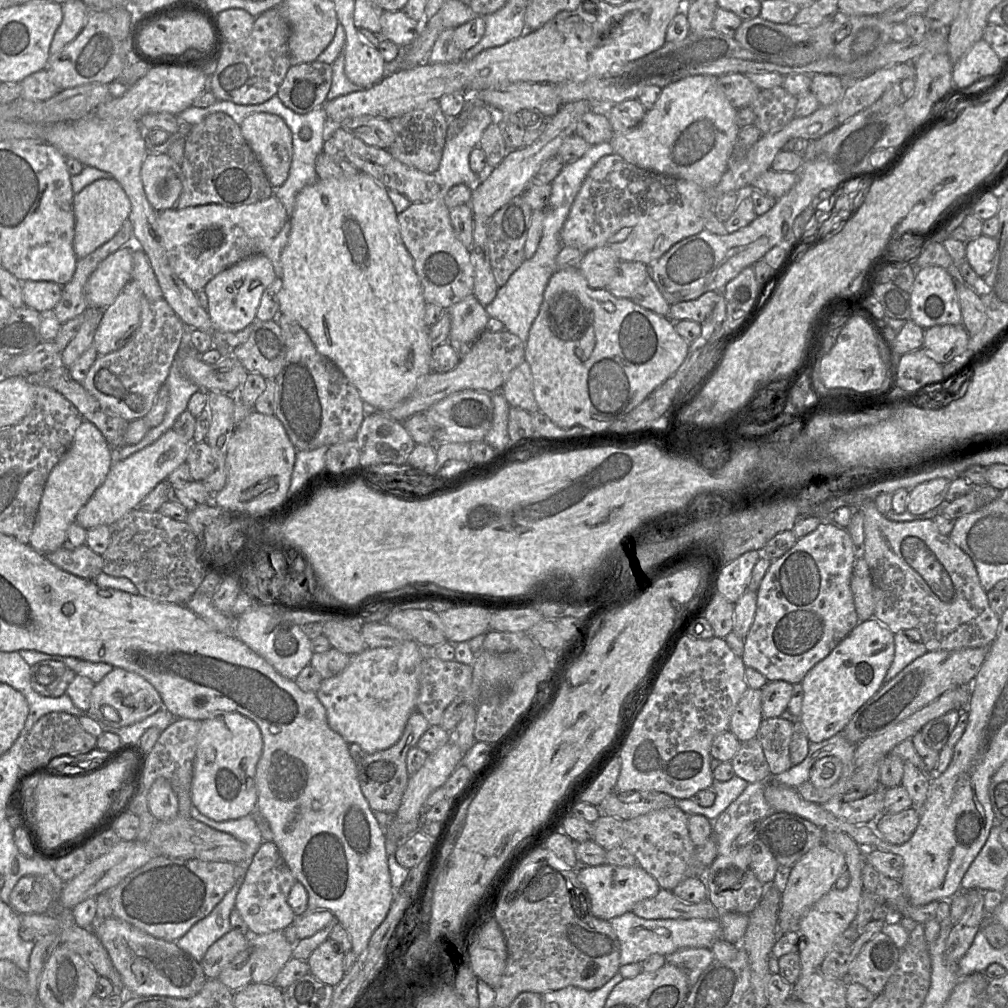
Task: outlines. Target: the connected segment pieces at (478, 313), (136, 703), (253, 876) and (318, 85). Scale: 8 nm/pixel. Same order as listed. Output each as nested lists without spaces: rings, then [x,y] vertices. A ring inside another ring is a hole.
[[[474,293],[445,312],[448,312],[451,317],[449,339],[473,343],[486,330],[489,315]]]
[[[114,668],[100,682],[95,684],[90,696],[89,713],[108,726],[120,728],[140,722],[163,708],[158,691],[145,678],[123,668]],[[102,706],[114,708],[119,716],[117,721],[107,719],[102,713]]]
[[[263,841],[248,866],[235,901],[235,908],[248,926],[251,936],[283,931],[295,922],[296,915],[287,902],[295,881],[277,846],[272,841]]]
[[[315,60],[291,66],[277,95],[298,114],[307,114],[327,101],[332,83],[332,65]]]

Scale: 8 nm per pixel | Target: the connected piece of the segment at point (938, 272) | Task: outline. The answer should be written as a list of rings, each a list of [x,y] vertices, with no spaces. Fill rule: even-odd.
[[[940,266],[916,269],[910,307],[910,319],[923,329],[935,325],[962,324],[953,278]]]

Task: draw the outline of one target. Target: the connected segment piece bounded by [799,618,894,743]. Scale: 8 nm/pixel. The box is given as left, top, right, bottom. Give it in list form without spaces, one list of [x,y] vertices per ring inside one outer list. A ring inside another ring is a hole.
[[[875,618],[857,626],[804,676],[799,720],[810,742],[819,743],[843,731],[856,711],[885,683],[894,658],[894,634]]]

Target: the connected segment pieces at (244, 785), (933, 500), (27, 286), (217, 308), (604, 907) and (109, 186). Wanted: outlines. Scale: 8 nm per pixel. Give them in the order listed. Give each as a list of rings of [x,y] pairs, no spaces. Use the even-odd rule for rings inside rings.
[[[238,712],[220,713],[202,721],[190,789],[191,802],[199,812],[214,821],[251,814],[257,803],[255,774],[262,748],[258,726]]]
[[[936,478],[917,485],[909,491],[906,511],[914,515],[925,514],[945,500],[950,480]]]
[[[50,281],[22,282],[22,295],[25,306],[38,312],[54,309],[62,296],[63,286]]]
[[[253,255],[212,278],[204,287],[208,298],[208,314],[214,328],[220,332],[239,332],[256,320],[261,296],[276,275],[270,260],[265,255]]]
[[[639,865],[589,866],[577,872],[577,879],[585,886],[589,894],[592,915],[606,921],[632,911],[636,904],[656,896],[661,889],[655,878]]]
[[[114,178],[96,180],[73,198],[75,234],[73,248],[78,260],[108,242],[129,219],[131,203],[121,185]]]

